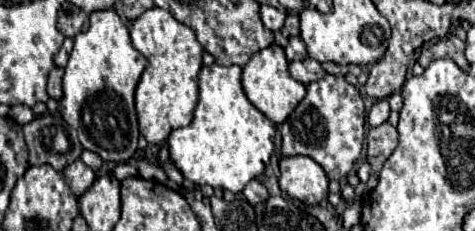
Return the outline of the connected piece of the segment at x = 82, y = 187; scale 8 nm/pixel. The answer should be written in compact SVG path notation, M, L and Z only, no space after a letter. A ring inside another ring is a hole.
M82 159L74 161L72 165L68 165L64 169L63 175L66 183L76 197L80 197L82 193L86 193L86 189L90 189L90 185L96 179L96 173Z

